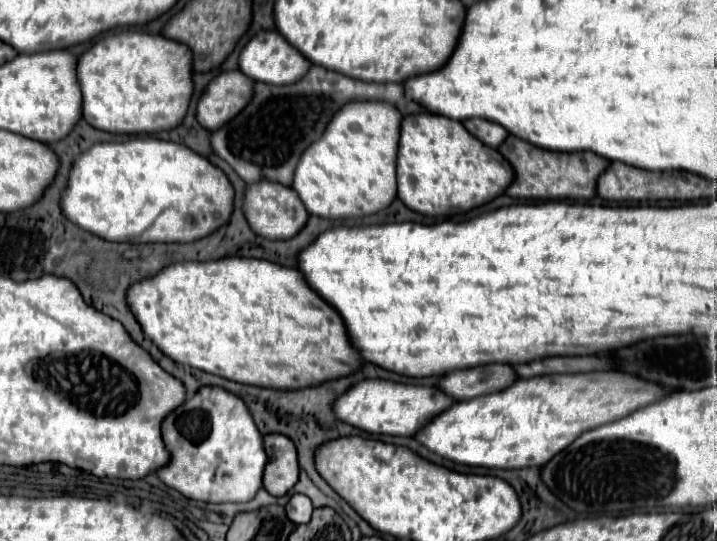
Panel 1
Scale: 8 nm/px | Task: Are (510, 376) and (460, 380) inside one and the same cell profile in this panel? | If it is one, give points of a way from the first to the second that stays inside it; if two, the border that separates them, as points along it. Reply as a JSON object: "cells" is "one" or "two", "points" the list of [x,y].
{"cells":"one","points":[[483,374]]}

